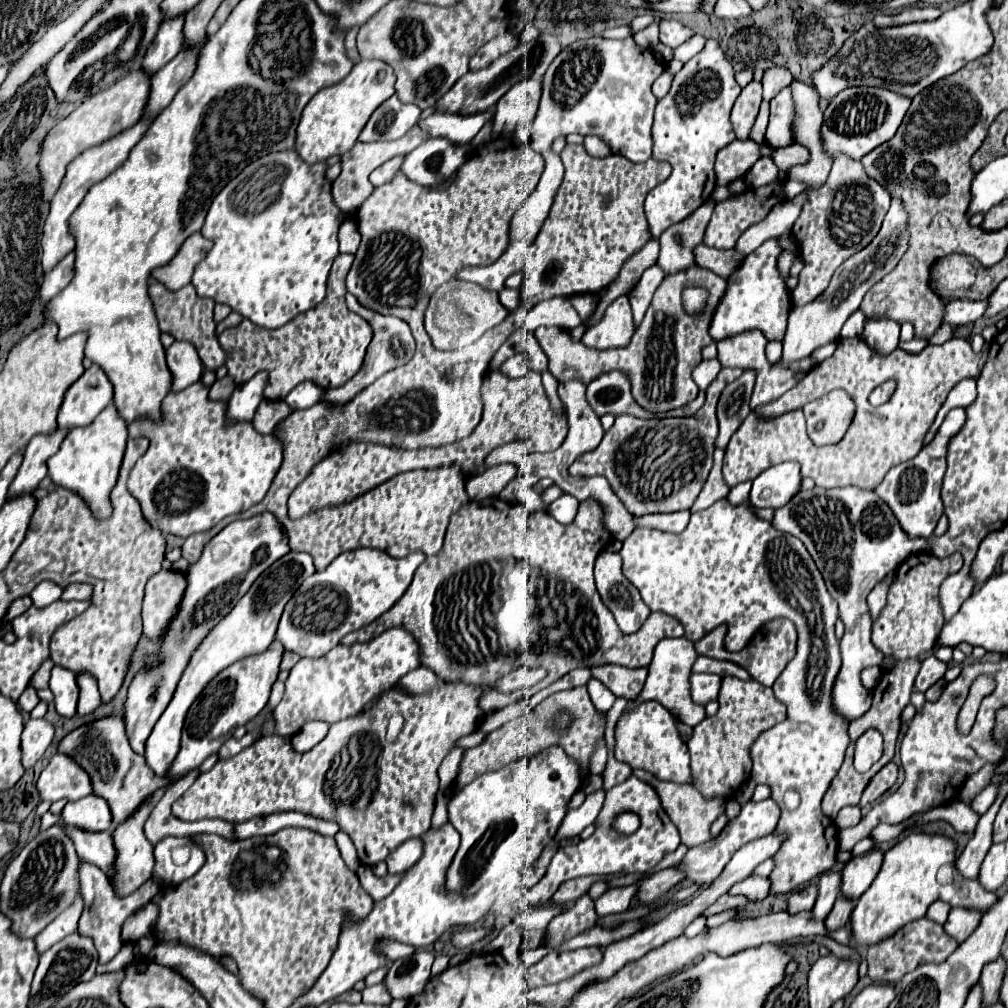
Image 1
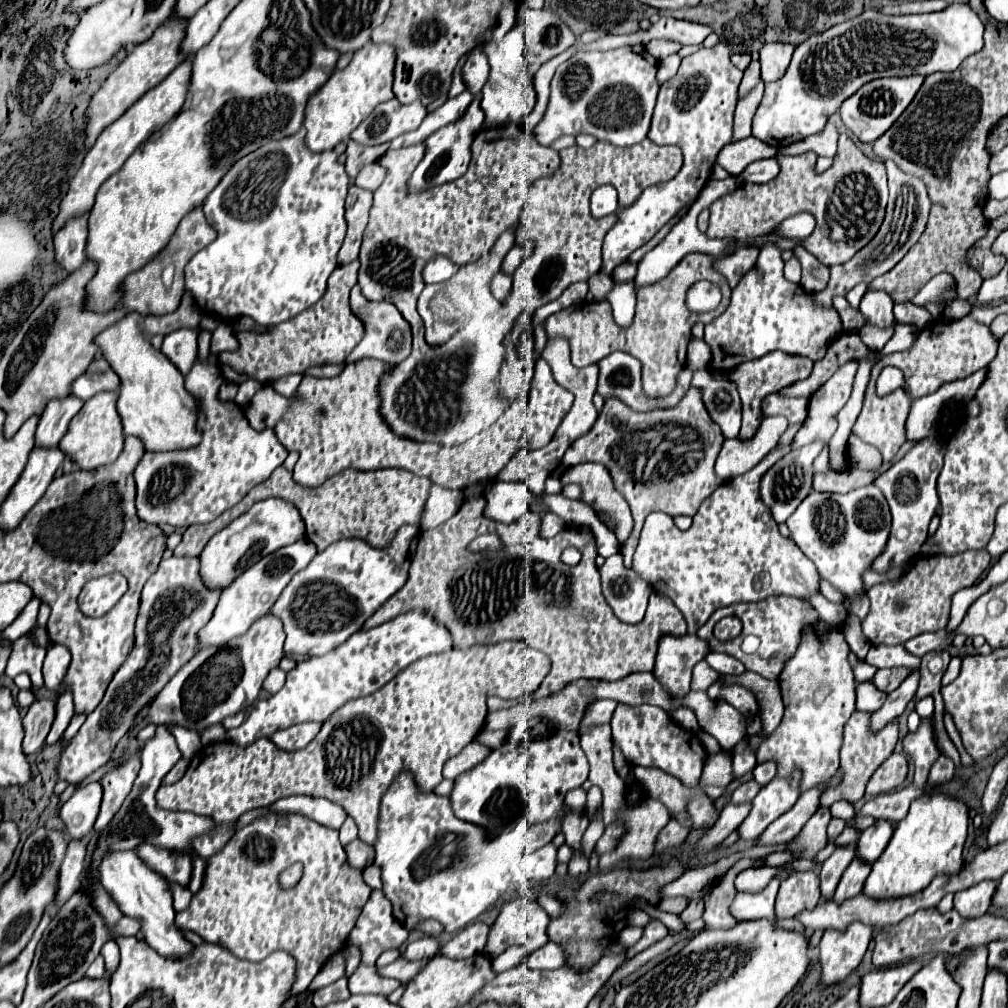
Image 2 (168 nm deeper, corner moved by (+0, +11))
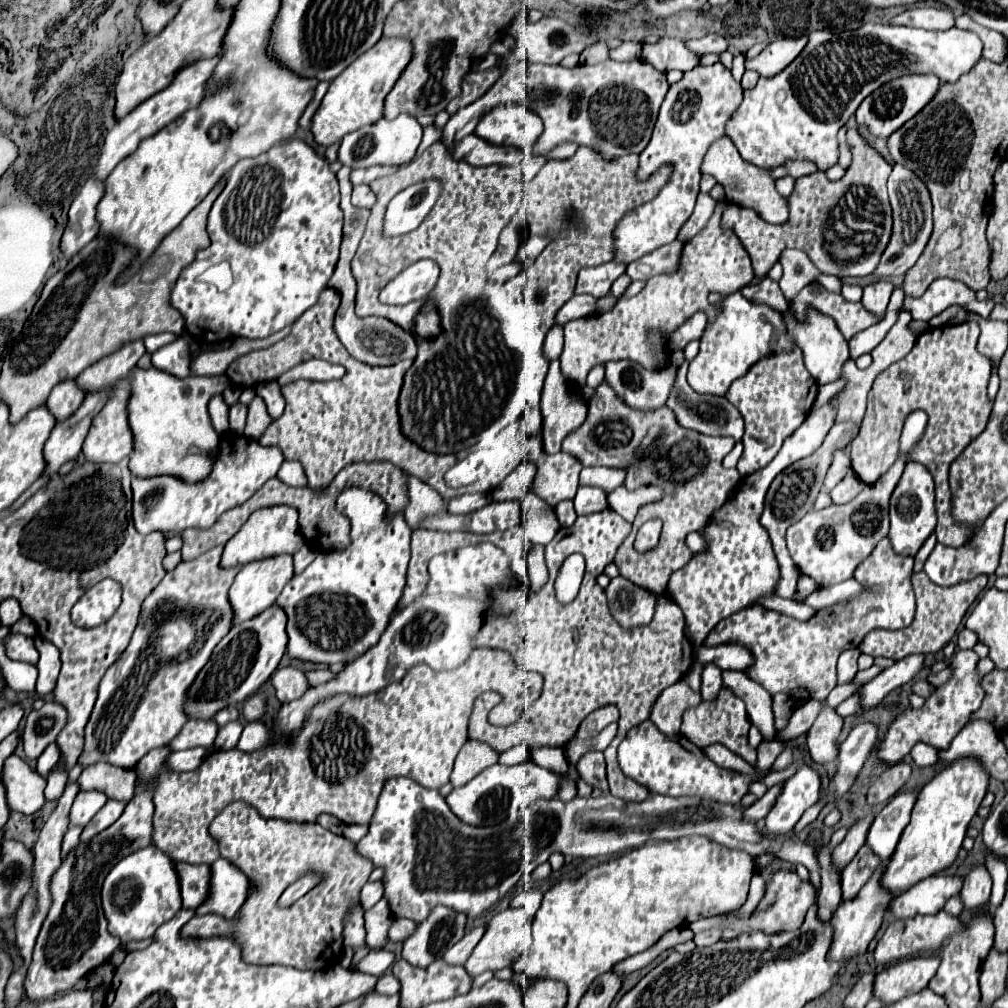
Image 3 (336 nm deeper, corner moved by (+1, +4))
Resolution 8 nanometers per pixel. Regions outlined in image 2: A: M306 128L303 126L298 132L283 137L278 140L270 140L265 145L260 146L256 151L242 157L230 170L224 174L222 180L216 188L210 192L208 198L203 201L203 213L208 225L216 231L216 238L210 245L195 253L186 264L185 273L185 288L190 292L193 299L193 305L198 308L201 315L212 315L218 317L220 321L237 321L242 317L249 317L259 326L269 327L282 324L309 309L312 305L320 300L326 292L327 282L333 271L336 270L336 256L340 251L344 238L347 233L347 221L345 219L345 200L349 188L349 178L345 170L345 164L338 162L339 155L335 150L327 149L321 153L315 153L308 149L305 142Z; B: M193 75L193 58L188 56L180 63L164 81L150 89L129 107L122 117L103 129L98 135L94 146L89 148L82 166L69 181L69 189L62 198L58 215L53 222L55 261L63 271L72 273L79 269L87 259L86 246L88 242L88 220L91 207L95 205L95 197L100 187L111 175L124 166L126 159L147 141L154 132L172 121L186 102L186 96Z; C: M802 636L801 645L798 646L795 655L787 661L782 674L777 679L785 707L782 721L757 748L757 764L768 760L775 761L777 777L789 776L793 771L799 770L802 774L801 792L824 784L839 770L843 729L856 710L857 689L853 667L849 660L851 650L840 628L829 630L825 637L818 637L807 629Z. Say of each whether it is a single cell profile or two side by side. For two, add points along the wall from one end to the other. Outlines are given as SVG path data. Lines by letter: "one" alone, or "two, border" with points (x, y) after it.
A: one
B: two, border (89, 210), (73, 214), (54, 234)
C: one

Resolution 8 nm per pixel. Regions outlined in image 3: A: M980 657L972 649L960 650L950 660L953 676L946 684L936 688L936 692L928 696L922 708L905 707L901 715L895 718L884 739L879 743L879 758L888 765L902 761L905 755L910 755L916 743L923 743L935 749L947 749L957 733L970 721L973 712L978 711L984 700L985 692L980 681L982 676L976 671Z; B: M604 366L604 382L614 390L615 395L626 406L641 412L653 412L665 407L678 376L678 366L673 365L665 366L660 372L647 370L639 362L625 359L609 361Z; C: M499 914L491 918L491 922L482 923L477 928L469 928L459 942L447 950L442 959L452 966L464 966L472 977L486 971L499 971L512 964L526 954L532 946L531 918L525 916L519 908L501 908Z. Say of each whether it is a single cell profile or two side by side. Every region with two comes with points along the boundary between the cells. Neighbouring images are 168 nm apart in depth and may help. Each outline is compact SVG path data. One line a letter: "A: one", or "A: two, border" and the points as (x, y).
A: one
B: one
C: two, border (486, 924), (485, 931), (464, 965)

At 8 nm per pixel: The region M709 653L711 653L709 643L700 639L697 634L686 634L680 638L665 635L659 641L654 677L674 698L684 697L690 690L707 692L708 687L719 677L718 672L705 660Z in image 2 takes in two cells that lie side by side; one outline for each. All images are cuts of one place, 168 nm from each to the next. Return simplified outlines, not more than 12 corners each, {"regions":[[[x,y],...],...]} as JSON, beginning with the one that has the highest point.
{"regions":[[[697,634],[659,641],[654,677],[674,698],[711,653]],[[706,660],[692,671],[690,690],[705,691],[719,677]]]}

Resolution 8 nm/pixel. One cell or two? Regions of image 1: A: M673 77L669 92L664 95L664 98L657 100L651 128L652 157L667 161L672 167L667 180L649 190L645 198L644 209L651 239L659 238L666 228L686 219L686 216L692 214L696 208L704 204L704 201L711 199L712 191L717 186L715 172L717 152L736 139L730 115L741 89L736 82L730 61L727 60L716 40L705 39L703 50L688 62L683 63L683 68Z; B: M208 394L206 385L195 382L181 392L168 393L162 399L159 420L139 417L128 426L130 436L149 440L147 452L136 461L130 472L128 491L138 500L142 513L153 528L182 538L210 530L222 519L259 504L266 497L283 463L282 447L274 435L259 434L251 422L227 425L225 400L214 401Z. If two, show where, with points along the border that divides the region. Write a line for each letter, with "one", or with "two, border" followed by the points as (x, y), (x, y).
A: one
B: one

